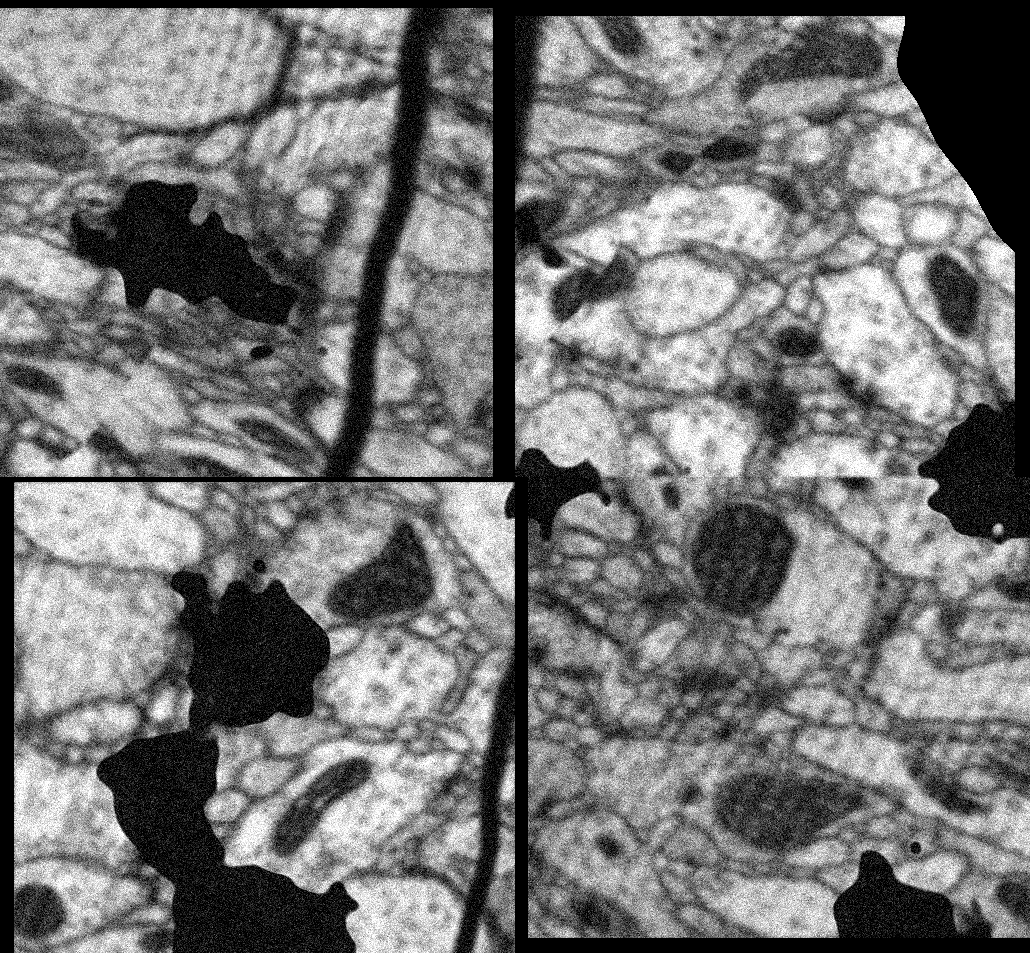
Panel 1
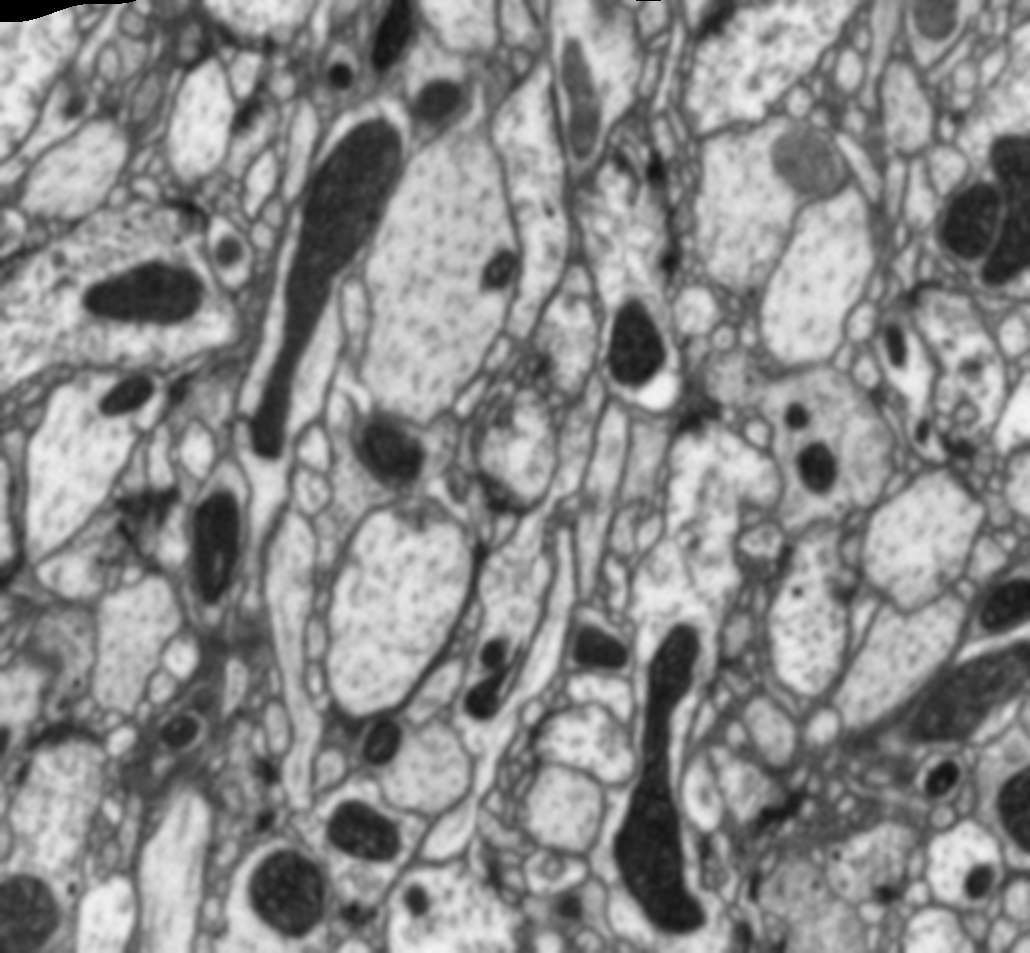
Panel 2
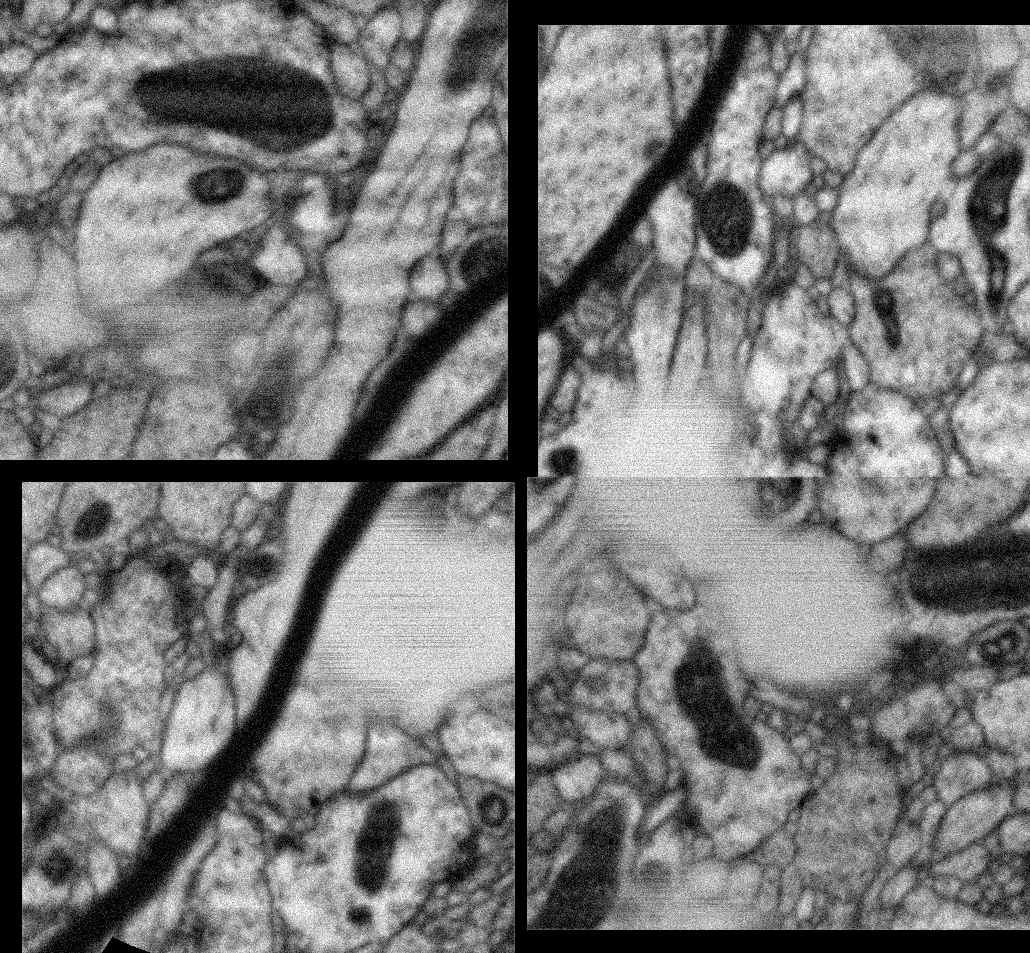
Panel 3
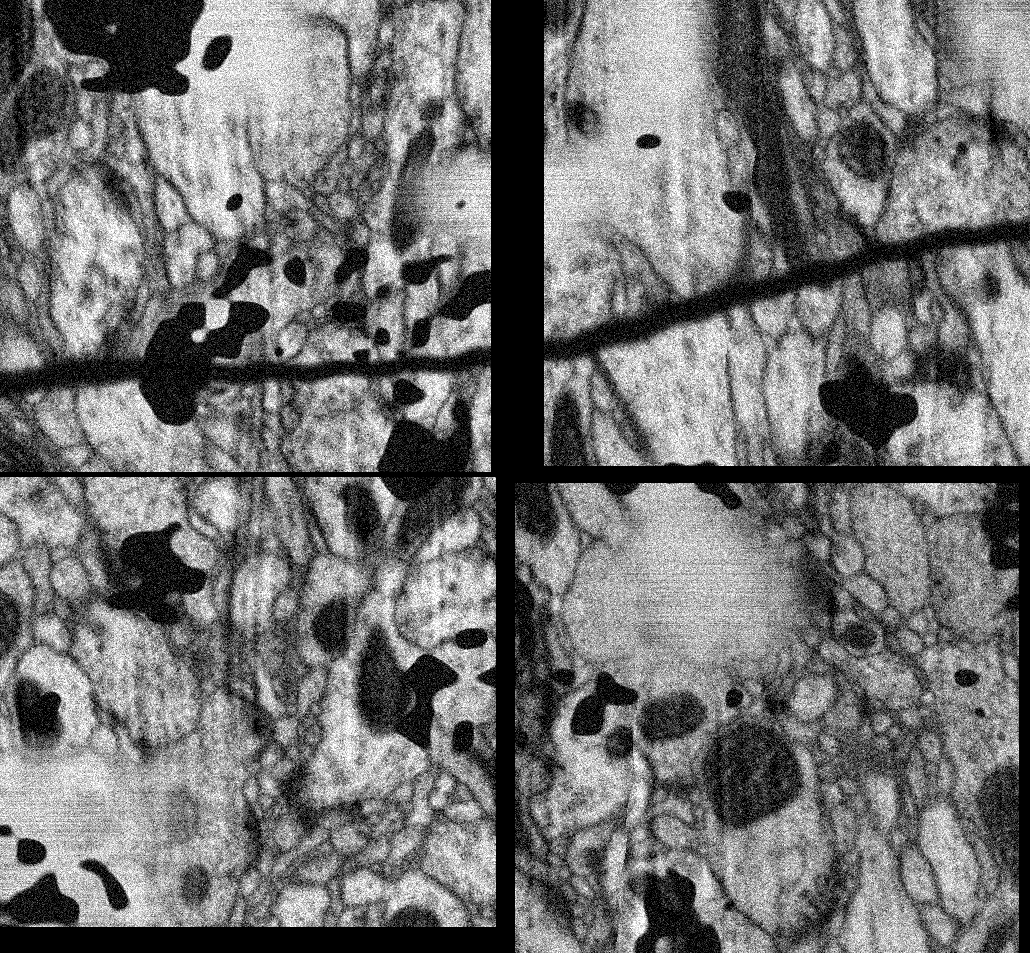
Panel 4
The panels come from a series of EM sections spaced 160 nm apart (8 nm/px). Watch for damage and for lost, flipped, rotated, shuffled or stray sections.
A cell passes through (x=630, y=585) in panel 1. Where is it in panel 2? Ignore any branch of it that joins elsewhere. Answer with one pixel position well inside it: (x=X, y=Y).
(x=276, y=723)

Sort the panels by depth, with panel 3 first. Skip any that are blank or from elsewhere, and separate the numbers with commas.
3, 2, 4, 1

